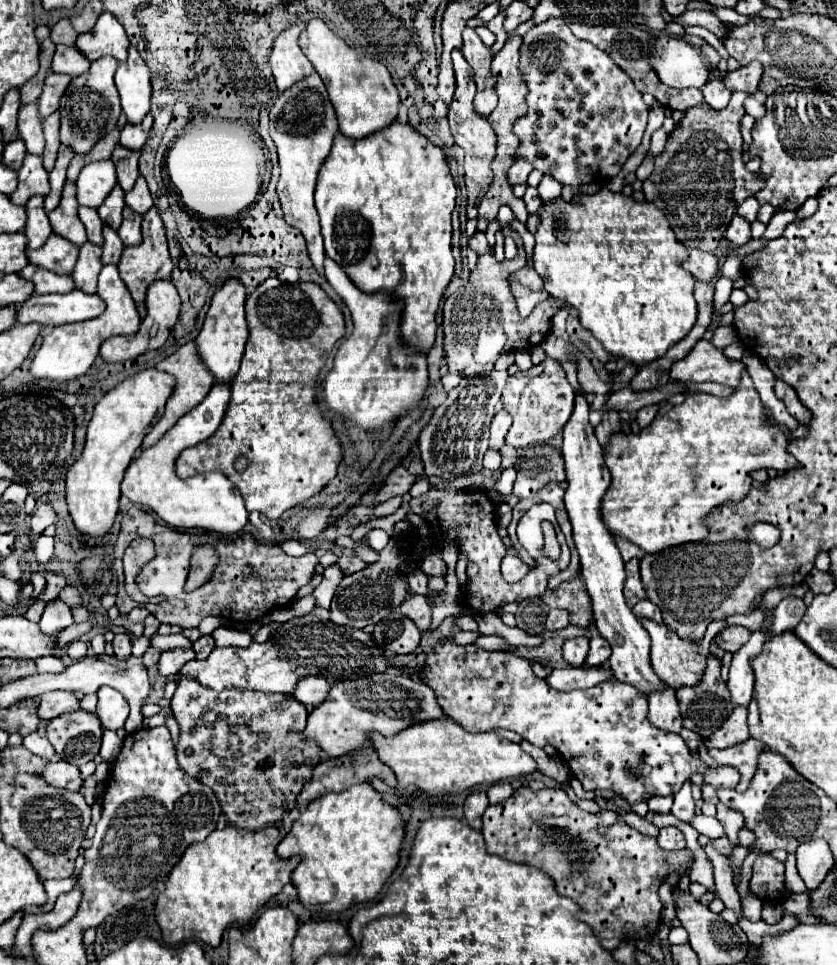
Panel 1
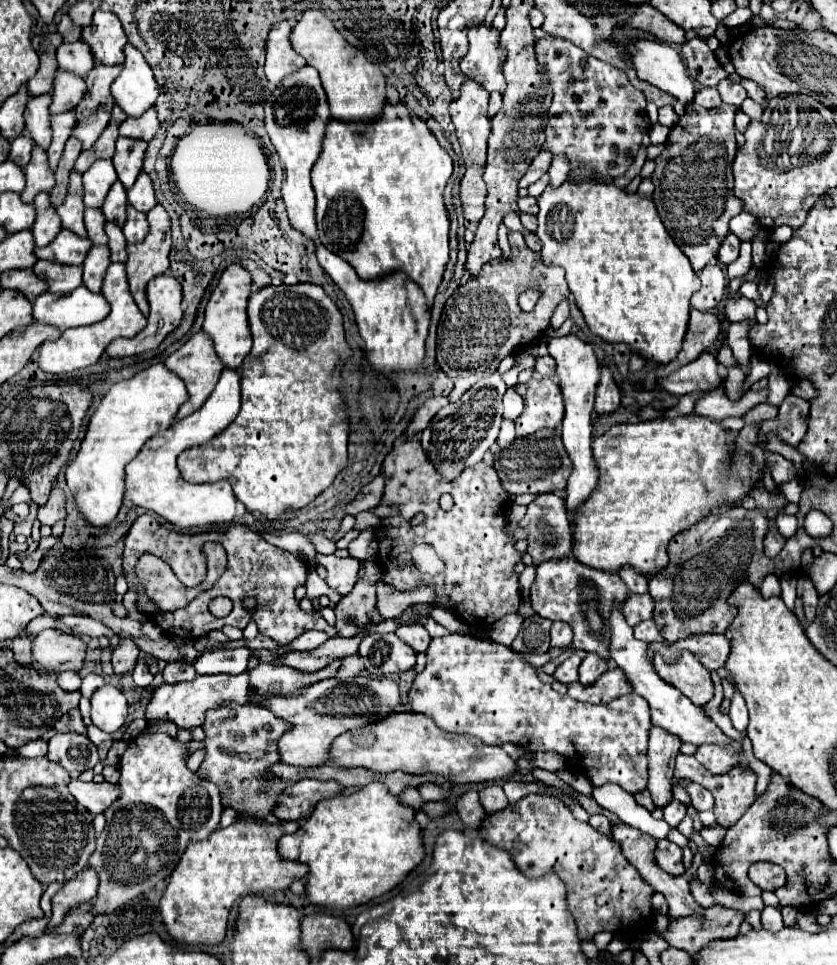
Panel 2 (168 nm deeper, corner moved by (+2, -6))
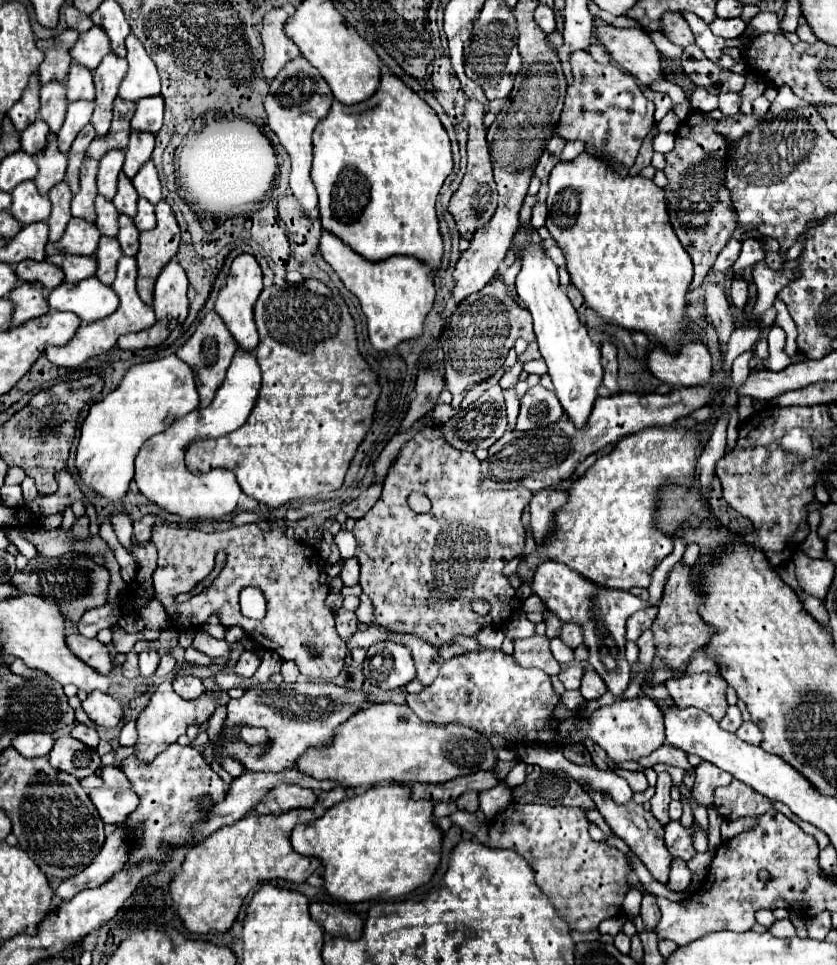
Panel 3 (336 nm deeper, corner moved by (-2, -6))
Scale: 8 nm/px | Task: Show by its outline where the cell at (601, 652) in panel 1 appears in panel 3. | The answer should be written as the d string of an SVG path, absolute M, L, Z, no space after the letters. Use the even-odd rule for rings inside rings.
M586 667L586 673L582 677L582 687L580 687L580 693L586 701L592 701L592 699L598 699L606 693L606 685L604 681L600 681L598 673L592 673L592 667Z

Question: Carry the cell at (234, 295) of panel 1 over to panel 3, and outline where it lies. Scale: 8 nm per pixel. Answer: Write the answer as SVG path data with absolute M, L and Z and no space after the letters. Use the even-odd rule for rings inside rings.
M248 253L238 255L232 263L226 285L218 293L216 313L224 319L226 327L234 335L238 347L248 349L248 351L254 351L258 345L258 333L256 333L256 325L254 325L254 303L256 303L260 291L262 291L262 269L260 269L258 261L254 259L254 255L248 255Z

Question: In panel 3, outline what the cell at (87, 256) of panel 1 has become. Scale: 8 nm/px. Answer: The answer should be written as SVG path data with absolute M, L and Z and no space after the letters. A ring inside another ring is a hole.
M100 237L100 245L96 251L98 257L98 271L96 277L104 283L104 285L112 285L114 277L116 277L116 263L122 257L122 249L116 237Z

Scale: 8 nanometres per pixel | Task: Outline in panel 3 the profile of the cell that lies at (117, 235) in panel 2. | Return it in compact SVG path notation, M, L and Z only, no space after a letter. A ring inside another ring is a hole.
M120 215L118 241L120 241L124 255L136 255L138 253L138 235L140 235L140 231L136 229L134 221L128 215Z

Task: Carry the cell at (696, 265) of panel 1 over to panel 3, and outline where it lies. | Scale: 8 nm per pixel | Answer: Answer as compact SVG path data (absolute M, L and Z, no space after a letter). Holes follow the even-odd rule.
M706 283L704 287L706 287L706 309L708 309L712 325L714 325L716 333L718 333L720 349L722 349L722 355L724 355L728 339L730 339L730 335L734 331L732 311L730 311L730 305L728 305L728 299L726 299L724 291L718 285Z

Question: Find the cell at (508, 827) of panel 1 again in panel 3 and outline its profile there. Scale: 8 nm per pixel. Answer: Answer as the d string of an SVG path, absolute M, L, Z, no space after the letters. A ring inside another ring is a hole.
M512 803L504 813L496 817L490 827L490 841L488 847L492 849L512 849L522 855L536 875L536 885L548 895L556 911L564 917L570 929L576 931L592 931L600 925L600 921L616 917L622 909L622 901L626 891L630 889L626 875L630 871L626 857L622 851L610 847L604 841L594 841L588 835L588 819L582 809L564 809L564 807L550 807L550 805L520 805Z

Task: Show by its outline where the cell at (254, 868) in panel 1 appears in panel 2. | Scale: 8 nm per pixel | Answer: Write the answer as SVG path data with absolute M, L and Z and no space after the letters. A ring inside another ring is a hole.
M236 821L230 827L216 829L212 837L200 843L188 845L188 849L184 851L184 857L180 859L174 873L170 875L170 883L160 899L160 915L162 915L164 927L170 933L170 937L178 943L188 943L188 945L200 945L200 943L218 945L224 941L226 921L236 901L244 899L246 895L284 891L296 879L302 879L308 873L308 867L299 861L282 859L276 853L276 843L282 835L284 835L282 825L270 825L270 823L260 823L260 821Z

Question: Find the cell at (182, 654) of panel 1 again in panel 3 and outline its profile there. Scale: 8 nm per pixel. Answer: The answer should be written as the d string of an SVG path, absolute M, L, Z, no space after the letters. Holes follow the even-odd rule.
M178 677L178 679L174 679L174 691L182 699L192 701L192 699L198 699L204 693L204 685L196 677Z

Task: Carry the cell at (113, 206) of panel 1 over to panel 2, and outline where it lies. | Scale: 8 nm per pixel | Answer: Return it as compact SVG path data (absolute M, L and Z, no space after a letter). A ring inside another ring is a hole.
M116 181L110 191L108 191L108 197L102 205L102 213L106 217L106 221L112 221L116 225L124 225L126 221L126 189L124 185L120 185L120 181Z

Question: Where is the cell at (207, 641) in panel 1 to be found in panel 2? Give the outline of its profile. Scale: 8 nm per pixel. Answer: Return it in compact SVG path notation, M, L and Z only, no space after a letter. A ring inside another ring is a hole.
M248 647L242 649L218 649L218 651L206 651L196 661L194 667L202 675L210 673L242 673L248 669L250 651Z

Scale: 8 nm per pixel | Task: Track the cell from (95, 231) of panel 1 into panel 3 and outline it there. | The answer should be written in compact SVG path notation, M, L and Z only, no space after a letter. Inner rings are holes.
M96 205L96 225L102 235L116 237L118 235L118 211L114 205Z

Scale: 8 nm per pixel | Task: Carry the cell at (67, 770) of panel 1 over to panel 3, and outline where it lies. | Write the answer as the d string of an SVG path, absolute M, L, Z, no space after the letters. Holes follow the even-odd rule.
M92 789L90 791L92 803L96 805L102 821L106 825L120 825L126 817L138 807L138 797L132 789Z

